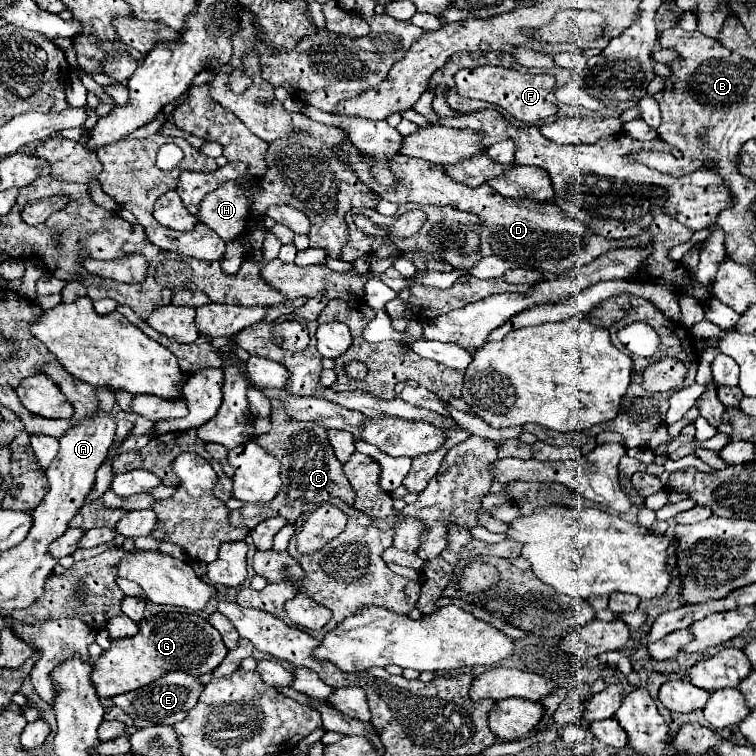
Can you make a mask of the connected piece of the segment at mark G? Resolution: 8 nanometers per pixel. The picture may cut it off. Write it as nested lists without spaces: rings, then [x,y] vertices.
[[[161,612],[151,618],[145,618],[139,624],[139,634],[133,638],[113,640],[111,648],[101,654],[95,662],[91,680],[97,688],[99,698],[113,698],[143,686],[153,684],[165,672],[181,670],[193,676],[213,672],[227,656],[227,646],[221,640],[221,634],[197,614],[181,612]]]

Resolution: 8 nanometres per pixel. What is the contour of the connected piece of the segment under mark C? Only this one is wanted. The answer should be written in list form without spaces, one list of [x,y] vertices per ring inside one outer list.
[[[273,402],[271,406],[271,424],[273,428],[267,434],[261,434],[257,440],[259,446],[263,446],[267,452],[271,452],[279,462],[281,462],[281,492],[271,500],[263,504],[243,504],[239,510],[231,510],[229,514],[229,524],[233,528],[249,528],[253,530],[259,522],[273,518],[273,516],[283,516],[287,522],[295,522],[301,514],[313,512],[319,508],[329,498],[339,498],[347,502],[349,506],[355,502],[355,492],[341,470],[343,464],[335,458],[333,448],[327,440],[327,428],[321,428],[321,424],[313,422],[297,422],[293,420],[281,404]]]

